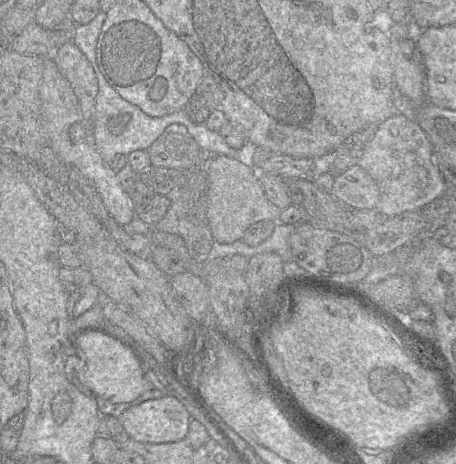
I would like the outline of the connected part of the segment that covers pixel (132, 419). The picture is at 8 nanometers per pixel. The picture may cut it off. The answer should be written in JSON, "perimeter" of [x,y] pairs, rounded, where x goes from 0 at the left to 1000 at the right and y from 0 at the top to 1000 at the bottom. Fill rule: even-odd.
{"perimeter":[[[364,847],[351,858],[316,864],[272,886],[261,907],[279,935],[311,955],[371,955],[406,944],[421,897],[399,864],[382,847]]]}

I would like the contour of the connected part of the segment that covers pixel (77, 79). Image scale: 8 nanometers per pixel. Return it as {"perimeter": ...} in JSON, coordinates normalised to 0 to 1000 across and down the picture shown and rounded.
{"perimeter":[[[151,91],[134,99],[121,112],[116,129],[132,157],[151,177],[156,190],[169,207],[186,263],[202,263],[204,274],[208,213],[215,200],[215,175],[200,138],[160,91]]]}

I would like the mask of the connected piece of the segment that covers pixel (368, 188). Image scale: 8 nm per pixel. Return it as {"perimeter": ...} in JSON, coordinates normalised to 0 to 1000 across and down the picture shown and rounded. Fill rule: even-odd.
{"perimeter":[[[779,356],[732,381],[724,420],[759,450],[820,453],[833,433],[825,392]]]}

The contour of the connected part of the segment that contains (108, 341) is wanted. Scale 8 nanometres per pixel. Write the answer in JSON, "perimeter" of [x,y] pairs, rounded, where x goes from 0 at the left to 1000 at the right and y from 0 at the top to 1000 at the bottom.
{"perimeter":[[[200,713],[169,728],[169,746],[186,778],[184,791],[173,795],[173,819],[202,851],[246,869],[279,869],[316,845],[314,784],[272,733]]]}

